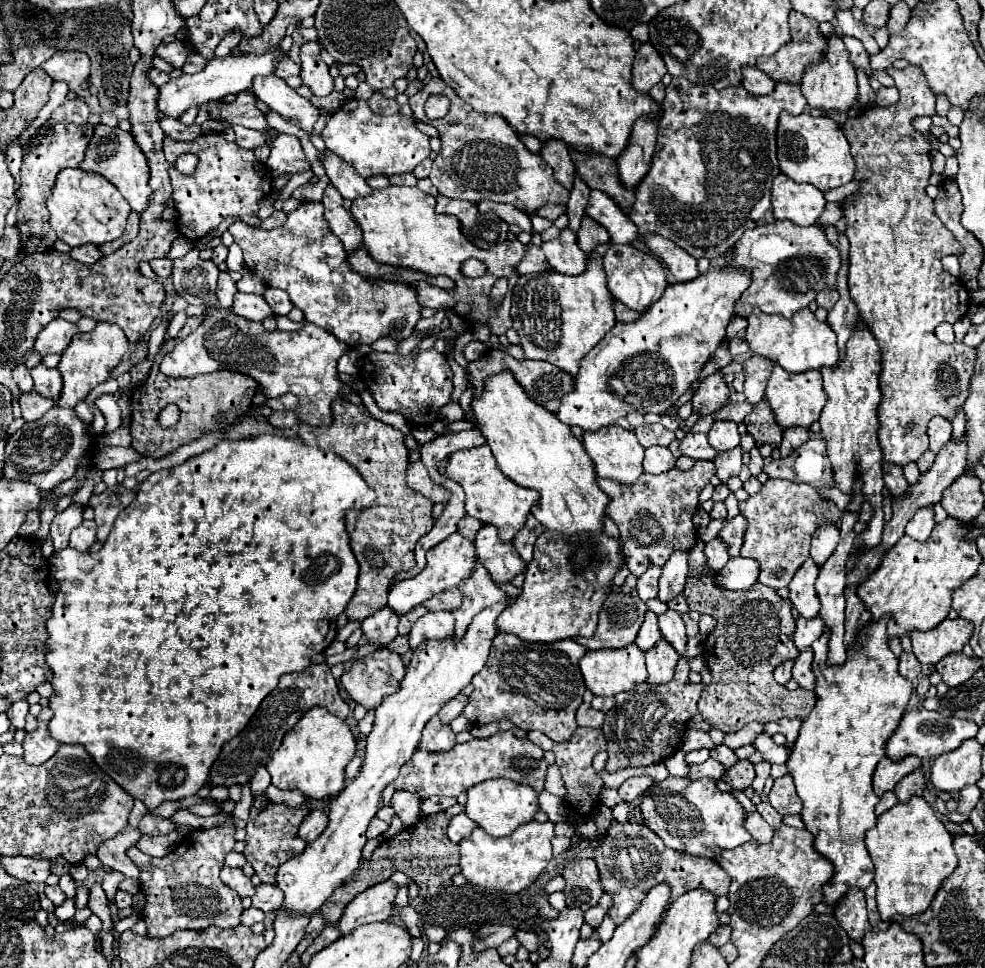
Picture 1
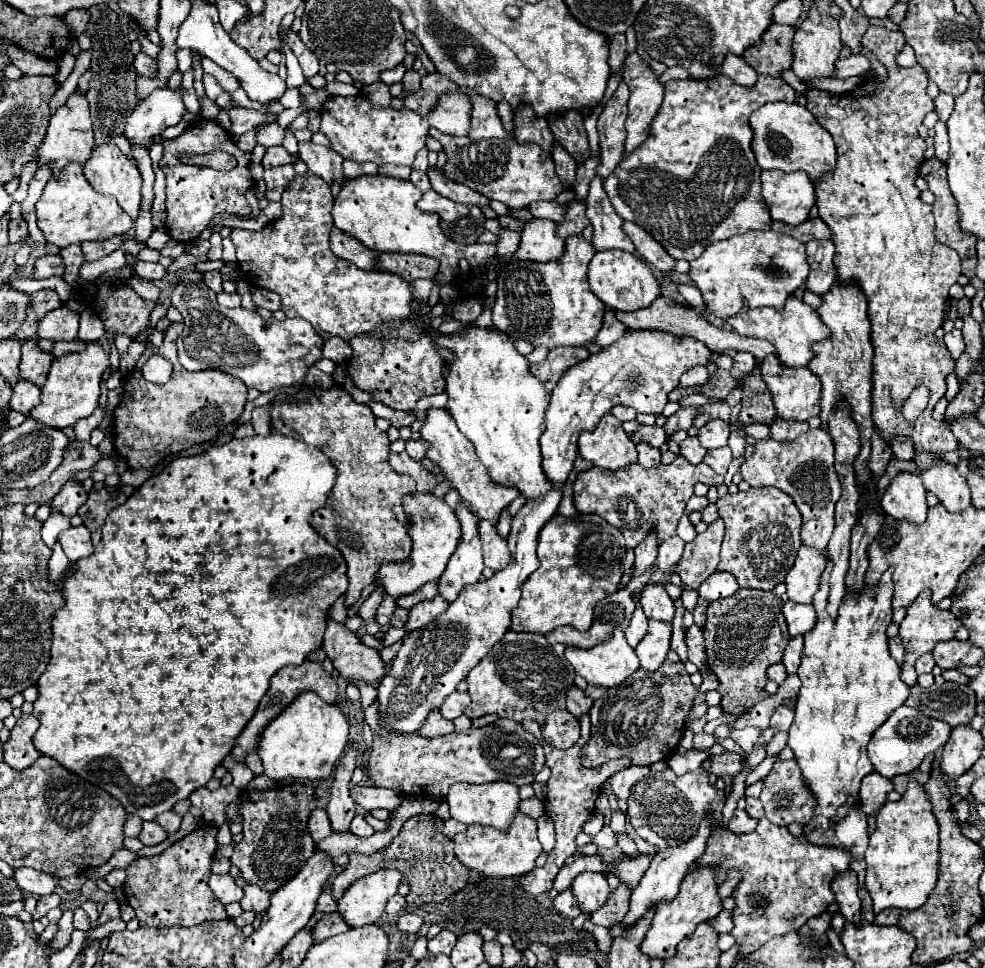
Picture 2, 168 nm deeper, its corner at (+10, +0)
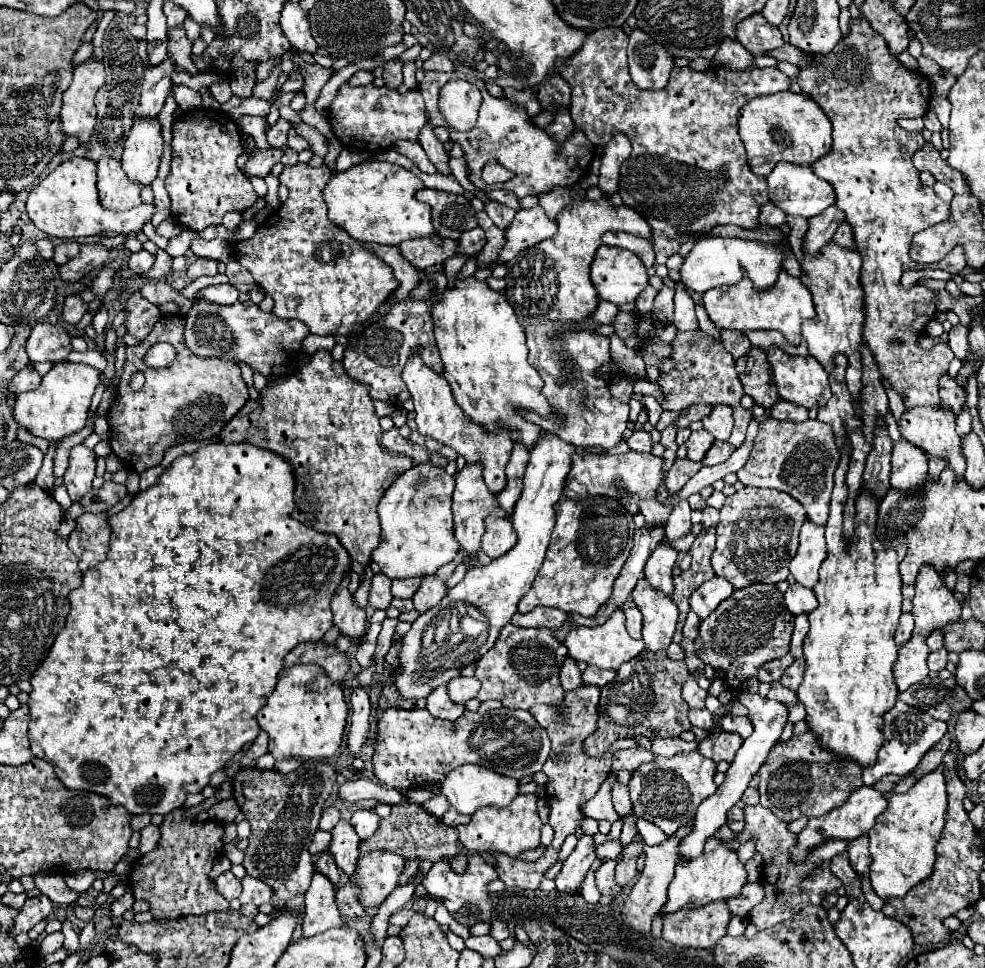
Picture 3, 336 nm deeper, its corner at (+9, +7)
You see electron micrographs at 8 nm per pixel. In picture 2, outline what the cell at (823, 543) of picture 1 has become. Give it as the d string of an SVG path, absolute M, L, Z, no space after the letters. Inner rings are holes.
M817 428L805 432L801 438L795 438L791 442L777 442L771 438L757 440L753 448L755 452L743 462L739 470L741 478L753 488L775 486L787 492L803 516L803 528L801 528L803 544L825 550L835 526L833 510L841 496L839 478L833 468L833 442L829 434Z

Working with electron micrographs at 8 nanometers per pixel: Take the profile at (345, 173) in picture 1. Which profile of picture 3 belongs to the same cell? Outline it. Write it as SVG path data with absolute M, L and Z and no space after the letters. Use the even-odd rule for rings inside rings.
M300 123L300 125L294 125L294 129L298 131L300 137L304 137L308 143L310 143L310 151L318 157L326 157L328 153L328 141L324 135L320 135L314 127L306 125L306 123Z

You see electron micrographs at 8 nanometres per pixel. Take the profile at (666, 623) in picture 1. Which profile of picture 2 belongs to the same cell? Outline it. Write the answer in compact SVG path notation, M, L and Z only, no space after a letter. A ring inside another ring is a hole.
M647 584L643 592L639 594L639 604L647 618L661 620L661 622L673 622L675 606L669 594L665 592L663 584Z

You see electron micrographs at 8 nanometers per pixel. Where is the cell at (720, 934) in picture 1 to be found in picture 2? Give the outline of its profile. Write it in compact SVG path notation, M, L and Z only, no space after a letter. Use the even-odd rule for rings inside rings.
M721 910L717 918L709 920L709 924L721 934L721 932L731 932L733 930L733 910Z

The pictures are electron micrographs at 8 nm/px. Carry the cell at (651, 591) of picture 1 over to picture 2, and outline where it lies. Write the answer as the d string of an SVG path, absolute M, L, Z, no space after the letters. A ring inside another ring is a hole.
M647 534L645 540L639 542L639 546L635 548L635 576L643 574L643 570L647 570L655 564L657 548L659 548L657 534Z

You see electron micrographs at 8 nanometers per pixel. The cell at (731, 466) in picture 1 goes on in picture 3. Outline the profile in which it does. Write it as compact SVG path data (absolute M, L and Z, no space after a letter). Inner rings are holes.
M714 441L712 443L712 447L710 447L710 451L704 455L704 459L702 459L702 465L720 465L720 463L724 463L732 453L734 453L734 445L732 443L728 443L728 441Z

